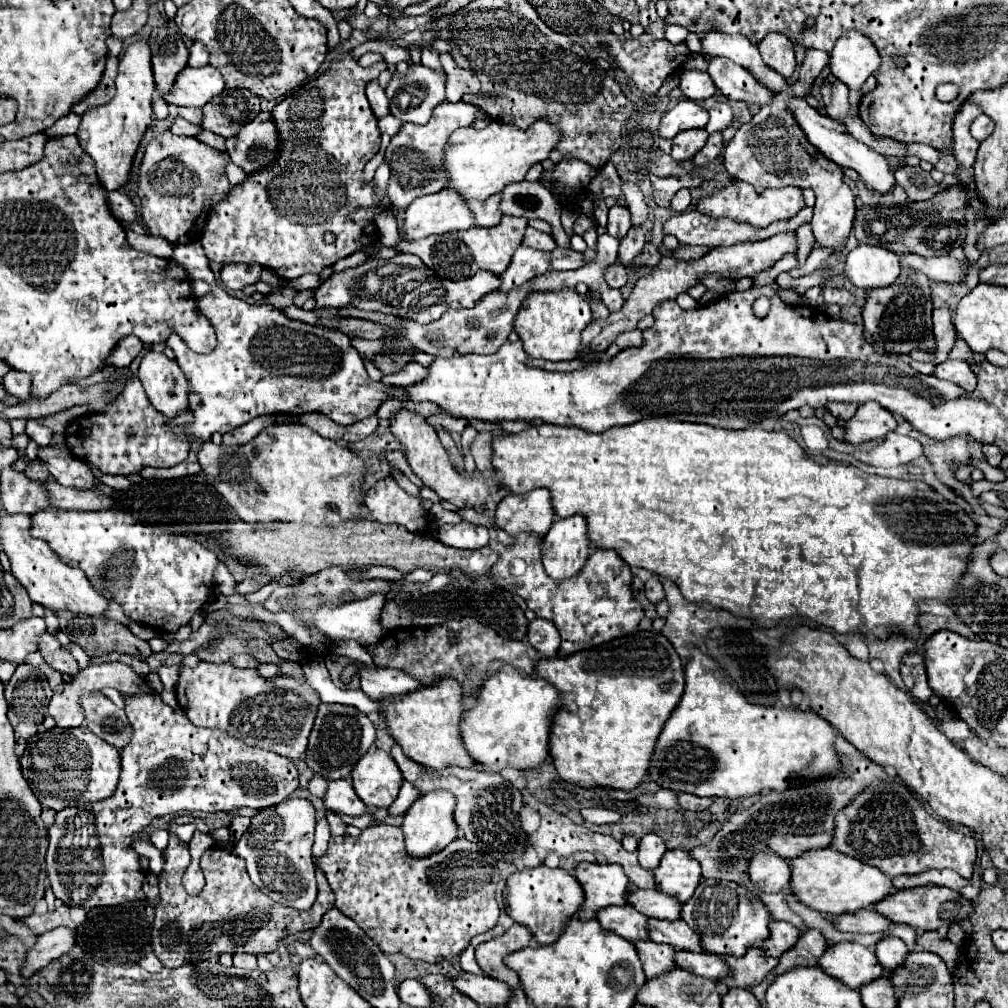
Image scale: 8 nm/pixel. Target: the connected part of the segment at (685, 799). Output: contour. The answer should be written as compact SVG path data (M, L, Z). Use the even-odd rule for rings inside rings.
M677 794L677 802L681 808L685 810L707 810L713 802L713 798L699 798L699 796L693 796L693 794Z

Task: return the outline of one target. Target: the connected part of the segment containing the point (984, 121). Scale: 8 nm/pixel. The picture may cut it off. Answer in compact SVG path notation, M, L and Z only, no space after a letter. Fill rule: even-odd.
M979 114L979 116L973 120L973 124L971 124L971 136L981 142L981 140L985 140L991 132L993 132L993 120L989 120L985 114ZM987 124L989 124L989 132L987 132Z

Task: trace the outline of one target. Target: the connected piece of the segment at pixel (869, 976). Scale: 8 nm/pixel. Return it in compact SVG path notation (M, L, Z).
M839 942L829 946L821 956L819 966L855 990L869 984L873 978L883 976L883 966L875 958L875 952L857 942Z

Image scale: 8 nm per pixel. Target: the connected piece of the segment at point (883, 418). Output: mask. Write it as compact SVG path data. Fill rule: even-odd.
M865 402L857 408L855 416L845 424L845 442L861 444L869 440L881 440L897 428L897 418L881 408L877 402Z

